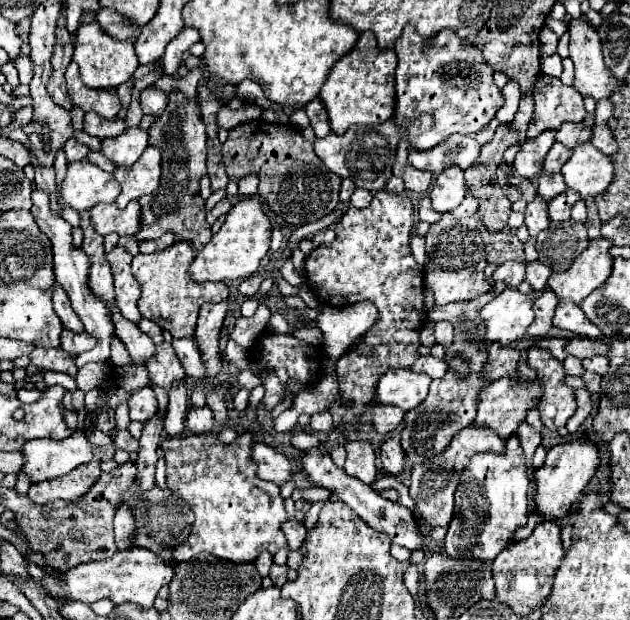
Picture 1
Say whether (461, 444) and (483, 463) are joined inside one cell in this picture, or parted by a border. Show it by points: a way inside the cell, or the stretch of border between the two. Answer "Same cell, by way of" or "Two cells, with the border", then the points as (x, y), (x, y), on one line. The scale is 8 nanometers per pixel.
Two cells, with the border (447, 527), (454, 517), (455, 493), (458, 489), (462, 472), (467, 470), (471, 459), (476, 454), (482, 452), (503, 454), (506, 441)

